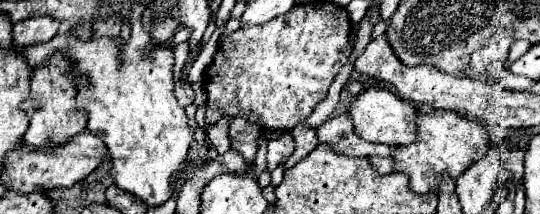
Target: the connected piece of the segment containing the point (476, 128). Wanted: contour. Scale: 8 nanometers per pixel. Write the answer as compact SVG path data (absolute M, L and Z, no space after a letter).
M430 111L416 117L416 141L410 145L396 145L392 151L394 171L408 175L414 193L430 193L440 187L440 173L452 173L452 179L490 147L486 131L480 123L456 115L454 111Z

